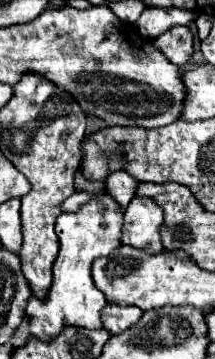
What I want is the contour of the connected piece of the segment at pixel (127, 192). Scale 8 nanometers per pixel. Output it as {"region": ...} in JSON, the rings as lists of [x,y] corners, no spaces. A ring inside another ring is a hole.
{"region":[[[118,170],[118,172],[112,172],[112,174],[106,178],[106,186],[108,186],[108,192],[114,194],[116,202],[120,202],[120,206],[126,208],[128,202],[136,196],[138,180],[132,178],[126,170]]]}

